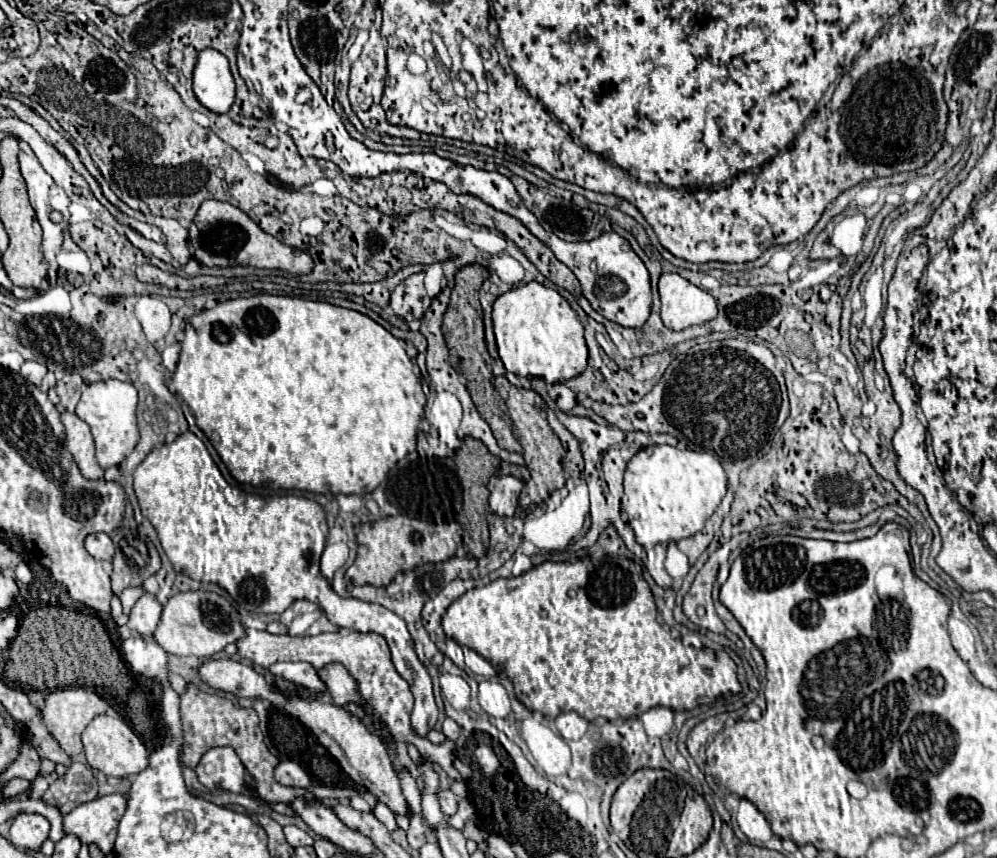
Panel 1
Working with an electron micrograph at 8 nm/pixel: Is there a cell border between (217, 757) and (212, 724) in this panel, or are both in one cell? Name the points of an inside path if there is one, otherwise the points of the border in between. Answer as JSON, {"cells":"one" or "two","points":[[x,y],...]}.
{"cells":"two","points":[[195,769],[208,750],[229,746],[234,749],[234,752],[236,752],[247,771]]}

